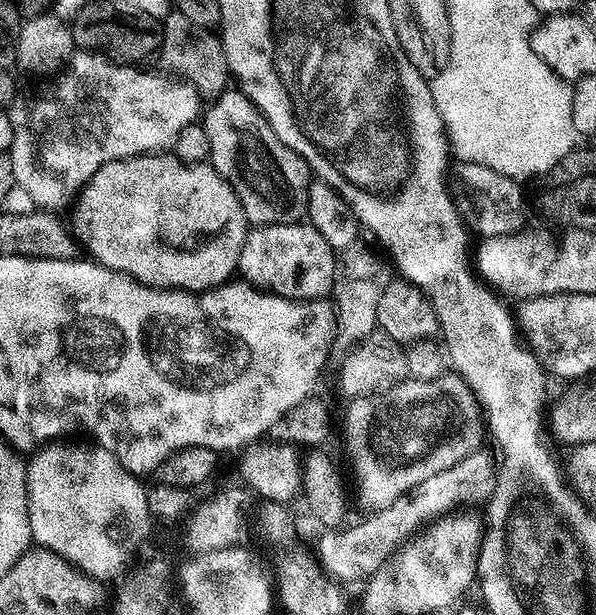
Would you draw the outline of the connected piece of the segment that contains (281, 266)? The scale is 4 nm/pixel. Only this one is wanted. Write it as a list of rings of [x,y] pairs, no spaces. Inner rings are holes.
[[[300,221],[297,223],[271,223],[268,227],[261,227],[258,225],[252,226],[248,230],[245,237],[245,245],[241,249],[241,257],[239,258],[238,274],[242,276],[246,282],[253,287],[258,287],[261,291],[270,291],[272,295],[279,295],[282,299],[327,299],[333,289],[333,281],[335,280],[335,273],[337,270],[337,251],[336,248],[329,245],[329,241],[325,241],[325,237],[321,237],[321,233],[317,233],[317,229],[308,225],[306,222]]]

